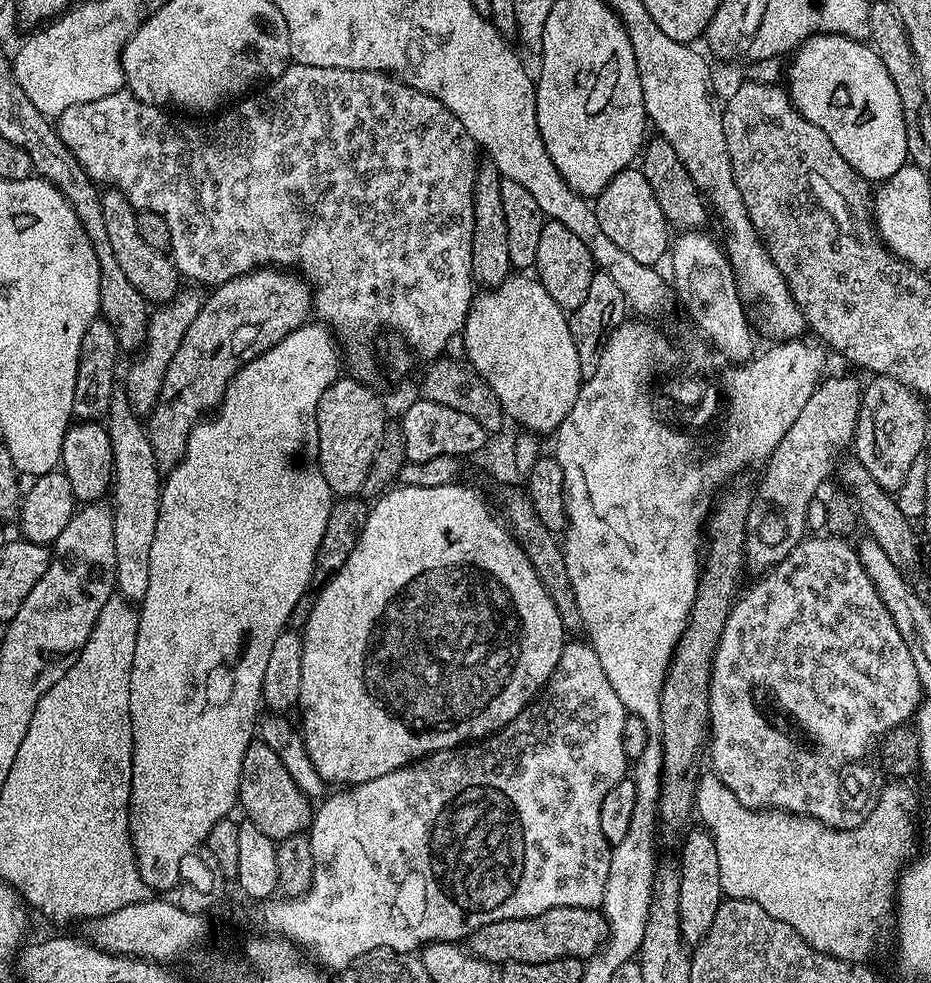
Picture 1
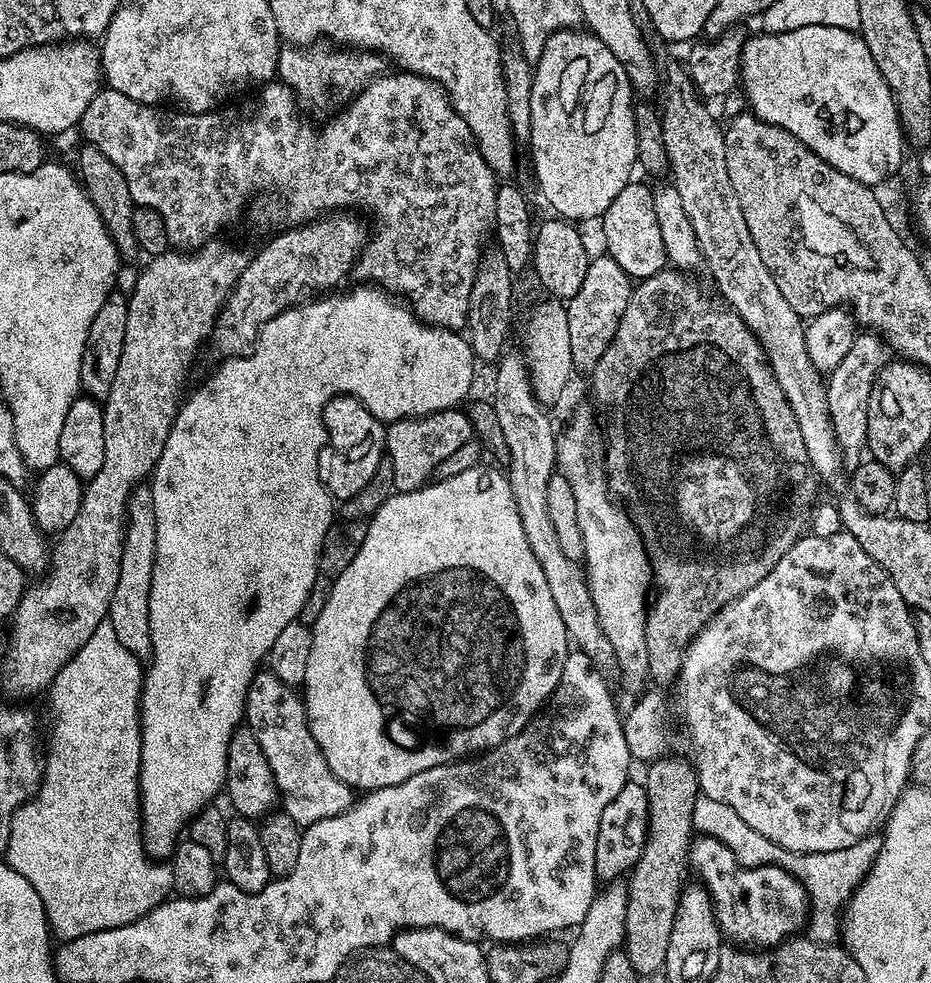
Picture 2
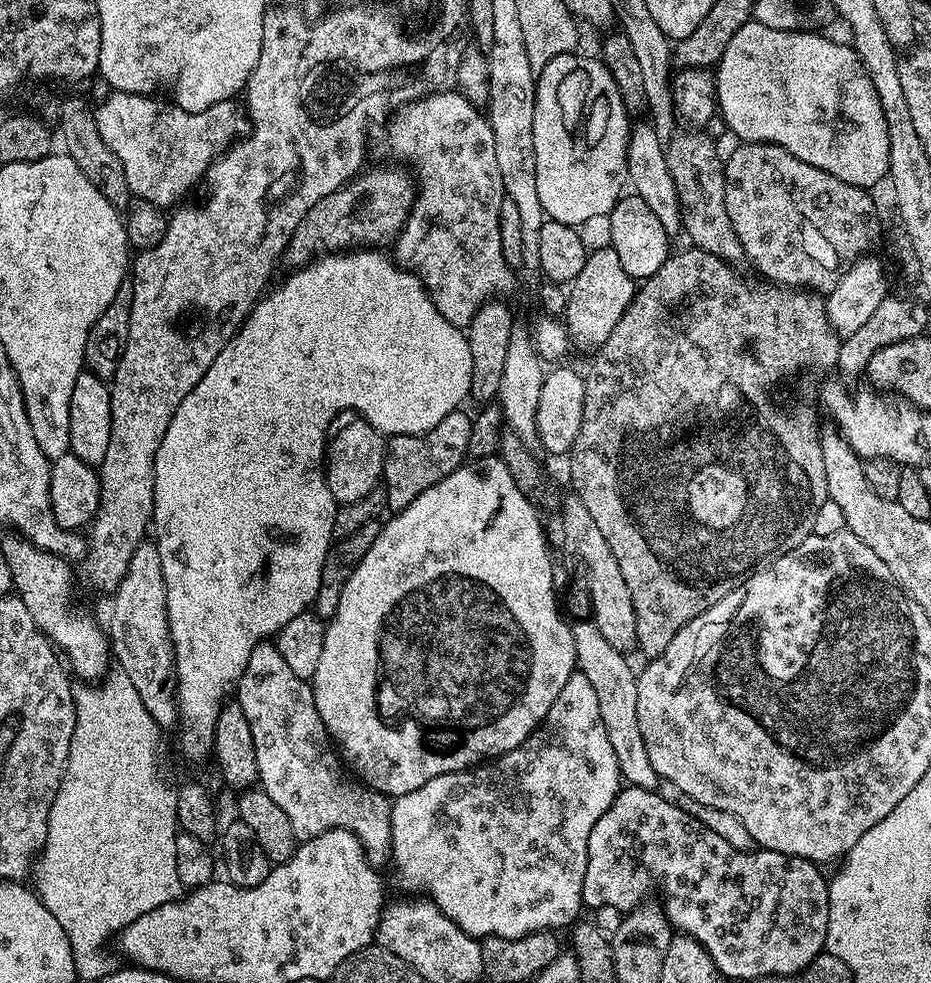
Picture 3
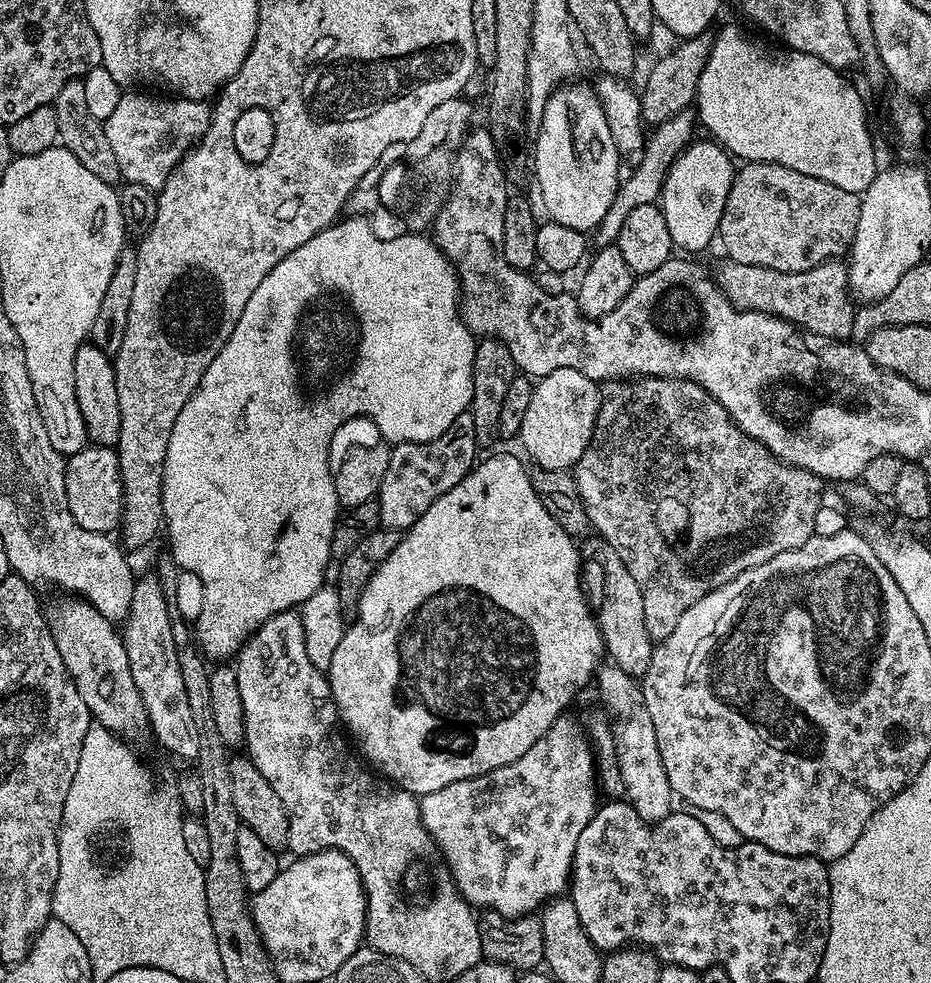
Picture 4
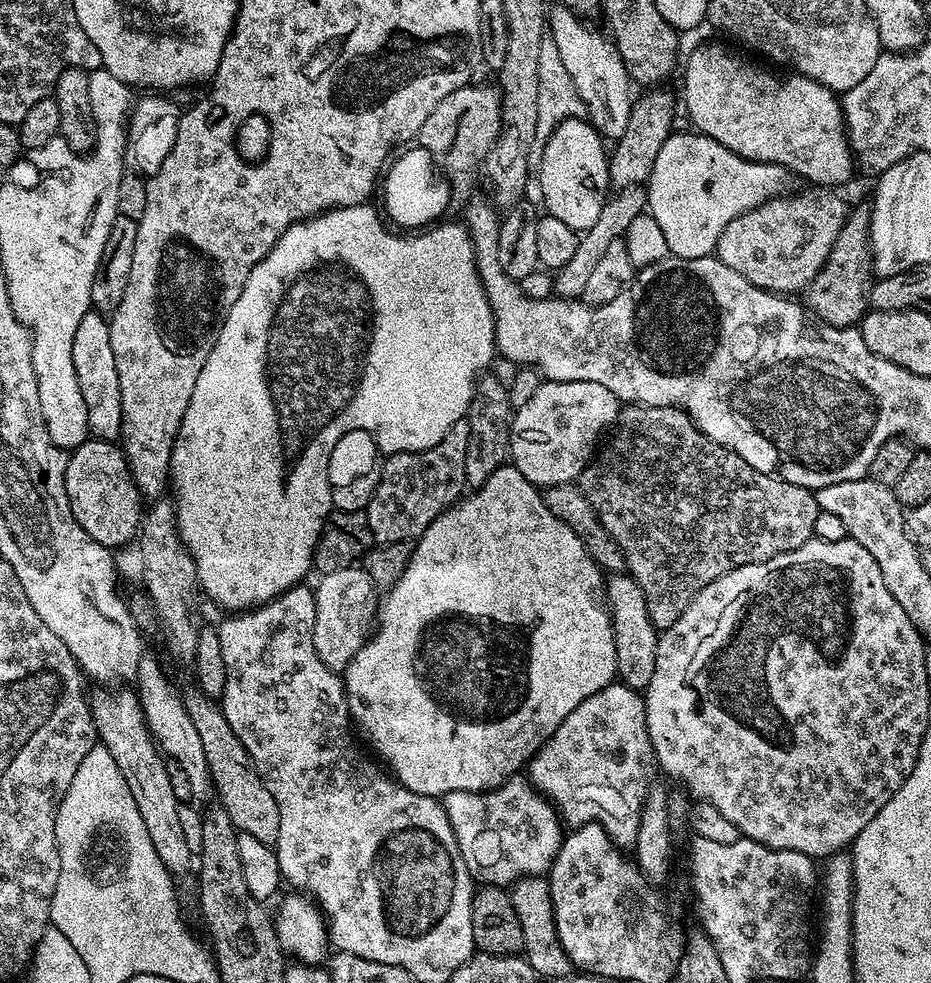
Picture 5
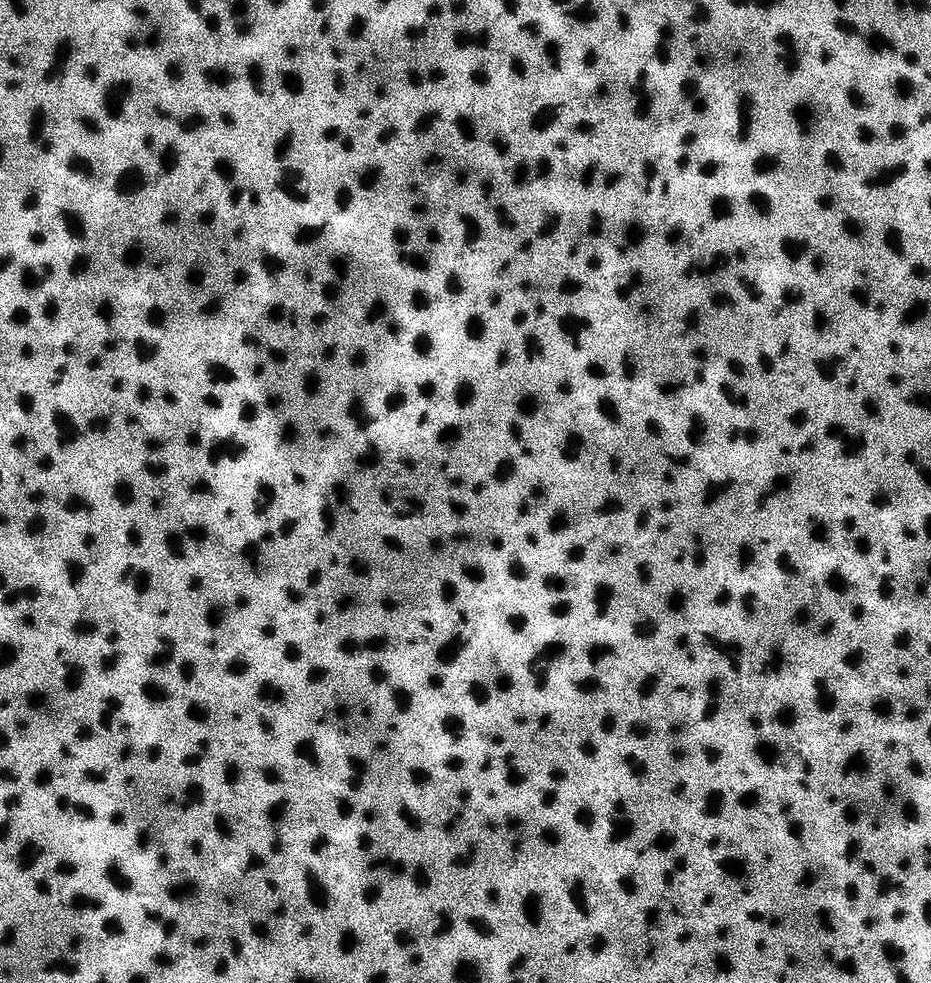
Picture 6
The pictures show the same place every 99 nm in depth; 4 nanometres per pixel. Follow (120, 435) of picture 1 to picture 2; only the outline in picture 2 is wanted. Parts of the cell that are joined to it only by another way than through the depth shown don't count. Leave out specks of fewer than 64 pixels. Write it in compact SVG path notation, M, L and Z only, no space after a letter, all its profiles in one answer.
M135 488L128 503L128 521L124 524L122 566L118 566L118 586L114 586L114 598L108 607L108 621L122 641L122 646L136 657L144 658L152 651L150 642L150 582L154 578L154 554L156 553L156 511L152 489Z

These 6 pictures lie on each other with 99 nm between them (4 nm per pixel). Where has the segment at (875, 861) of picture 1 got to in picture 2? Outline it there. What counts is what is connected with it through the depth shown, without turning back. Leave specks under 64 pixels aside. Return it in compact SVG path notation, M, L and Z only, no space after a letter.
M703 794L694 802L693 829L699 835L718 838L730 848L730 854L738 858L738 862L747 868L757 868L763 864L777 864L790 874L794 874L803 882L808 891L810 911L806 932L811 939L819 944L831 944L841 935L841 912L853 890L858 887L868 873L880 849L881 837L869 834L865 840L854 842L854 846L846 846L846 850L830 850L829 852L787 852L782 846L770 842L762 834L758 834L752 827L746 826L738 814L730 806L722 802L714 802L714 798L706 798Z

